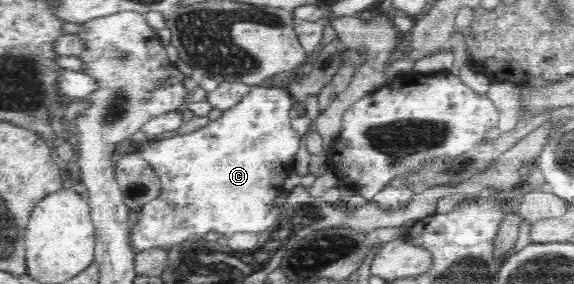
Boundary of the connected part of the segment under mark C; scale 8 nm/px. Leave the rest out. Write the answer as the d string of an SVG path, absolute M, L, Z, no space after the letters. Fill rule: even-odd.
M251 86L250 91L240 99L240 103L236 103L234 107L223 111L218 119L214 121L209 120L208 125L198 129L198 131L191 131L187 134L178 133L170 138L145 142L140 152L142 157L150 164L152 171L155 171L156 175L160 178L162 191L160 191L160 195L156 199L153 199L150 203L146 203L146 205L142 205L137 211L138 223L132 226L132 235L130 235L134 253L138 254L139 252L153 248L170 249L172 246L182 244L184 241L188 242L205 237L210 231L215 231L217 234L224 235L228 239L232 235L241 232L260 235L272 226L275 226L281 213L280 207L275 204L275 199L279 197L280 193L285 191L283 185L284 181L288 179L288 175L293 172L294 155L304 149L301 135L290 125L291 118L288 115L290 115L293 102L290 92L284 86Z

